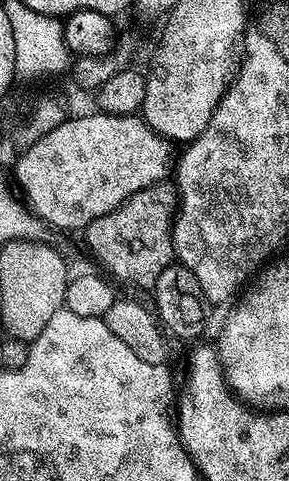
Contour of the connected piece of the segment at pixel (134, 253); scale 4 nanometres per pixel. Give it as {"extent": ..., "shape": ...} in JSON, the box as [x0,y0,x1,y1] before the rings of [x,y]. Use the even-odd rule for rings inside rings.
{"extent":[83,181,179,289],"shape":[[[162,181],[131,193],[127,201],[120,203],[111,213],[95,217],[83,229],[85,243],[106,276],[130,283],[133,287],[151,289],[169,264],[174,262],[173,220],[177,213],[179,196],[172,182]]]}

